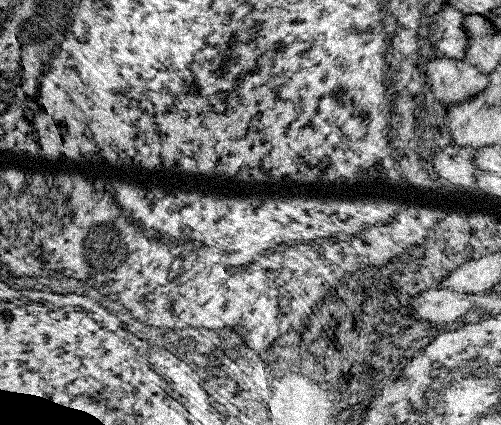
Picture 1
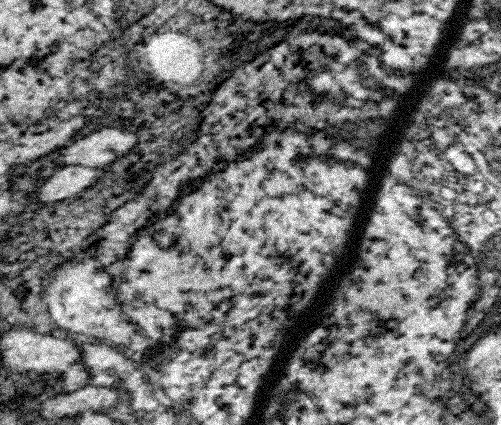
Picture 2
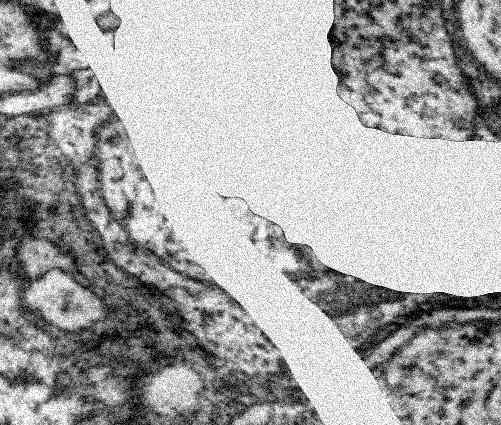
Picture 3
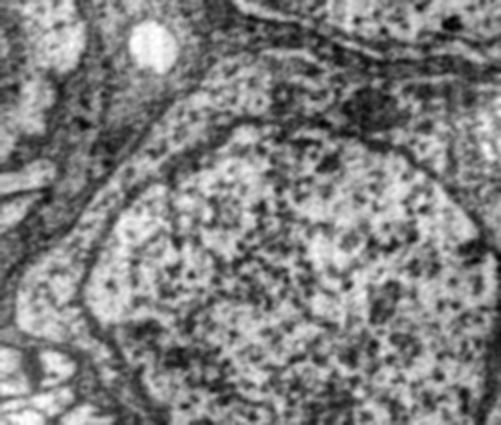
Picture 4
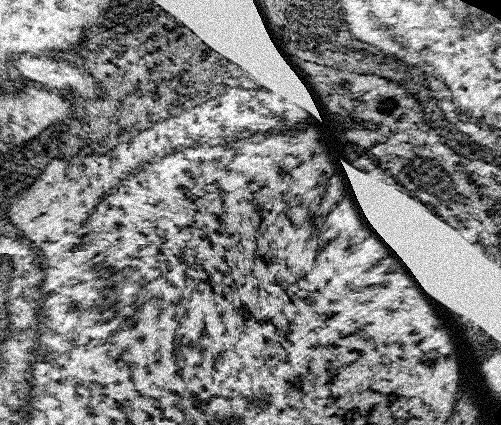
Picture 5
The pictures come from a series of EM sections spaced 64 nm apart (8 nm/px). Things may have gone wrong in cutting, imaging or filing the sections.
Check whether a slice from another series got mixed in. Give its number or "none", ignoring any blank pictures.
none

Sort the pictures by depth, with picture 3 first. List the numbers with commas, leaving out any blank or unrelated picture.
3, 2, 1, 4, 5

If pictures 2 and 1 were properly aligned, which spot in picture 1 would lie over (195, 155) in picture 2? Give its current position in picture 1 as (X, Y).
(335, 250)

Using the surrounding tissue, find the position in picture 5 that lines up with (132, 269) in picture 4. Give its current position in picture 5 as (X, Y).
(155, 213)

